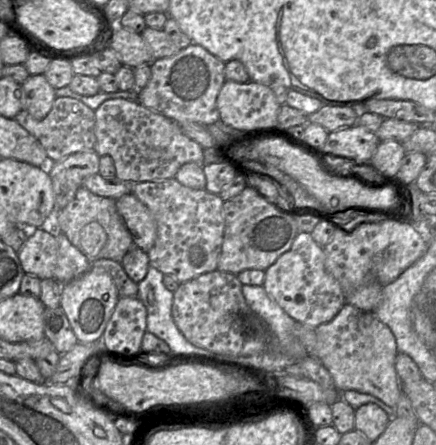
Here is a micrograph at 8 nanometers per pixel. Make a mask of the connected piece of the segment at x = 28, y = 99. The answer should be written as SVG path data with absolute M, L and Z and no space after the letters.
M44 74L29 75L29 77L21 84L21 107L26 110L33 118L37 120L44 119L52 108L56 99L55 88L47 81Z

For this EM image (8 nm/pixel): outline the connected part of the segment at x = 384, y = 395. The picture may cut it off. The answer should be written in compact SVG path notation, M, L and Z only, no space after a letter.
M345 303L328 323L315 328L316 357L333 378L336 389L370 394L395 408L401 395L401 382L395 369L398 353L395 337L373 312Z

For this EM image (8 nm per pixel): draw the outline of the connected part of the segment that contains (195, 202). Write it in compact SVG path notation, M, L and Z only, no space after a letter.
M175 178L131 184L130 193L148 208L156 223L156 241L147 252L149 267L174 276L179 283L217 270L224 239L224 202L219 195L186 187Z

